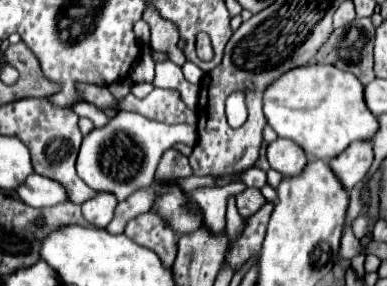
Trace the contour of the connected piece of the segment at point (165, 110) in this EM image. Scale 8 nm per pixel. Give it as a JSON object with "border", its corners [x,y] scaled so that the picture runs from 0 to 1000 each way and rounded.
{"border":[[[401,308],[370,350],[333,329],[307,357],[307,378],[359,392],[390,420],[426,427],[426,434],[509,434],[504,385],[488,385],[452,315]]]}

